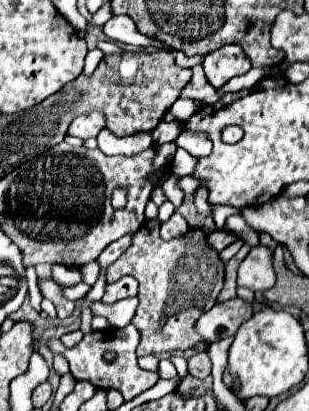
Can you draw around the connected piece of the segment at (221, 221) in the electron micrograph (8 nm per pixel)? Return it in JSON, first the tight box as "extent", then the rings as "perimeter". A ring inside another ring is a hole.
{"extent":[211,204,241,228],"perimeter":[[[215,204],[211,206],[213,210],[213,220],[215,220],[216,228],[224,228],[225,220],[233,214],[239,214],[241,208],[235,208],[235,206],[223,206],[223,204]]]}

